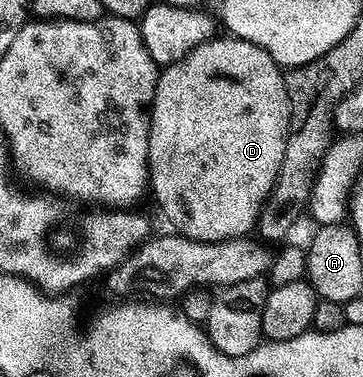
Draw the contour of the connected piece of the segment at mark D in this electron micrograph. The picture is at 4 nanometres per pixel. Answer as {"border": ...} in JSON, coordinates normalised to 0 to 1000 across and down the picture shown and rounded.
{"border":[[[639,93],[590,95],[584,103],[565,109],[548,125],[537,125],[504,156],[493,156],[482,167],[452,175],[441,186],[433,207],[433,228],[427,231],[427,263],[421,265],[421,289],[410,300],[410,485],[408,499],[421,501],[421,523],[433,531],[438,552],[455,562],[455,576],[479,597],[485,615],[504,629],[523,629],[537,639],[634,639],[642,629],[669,629],[700,615],[708,573],[719,568],[719,552],[730,544],[730,531],[741,525],[747,496],[758,485],[758,475],[769,464],[769,432],[780,432],[780,390],[791,390],[791,358],[796,355],[796,236],[785,225],[788,196],[780,191],[777,175],[758,167],[758,156],[747,156],[747,146],[736,146],[736,135],[725,135],[725,125],[713,125],[689,109],[672,109]]]}

